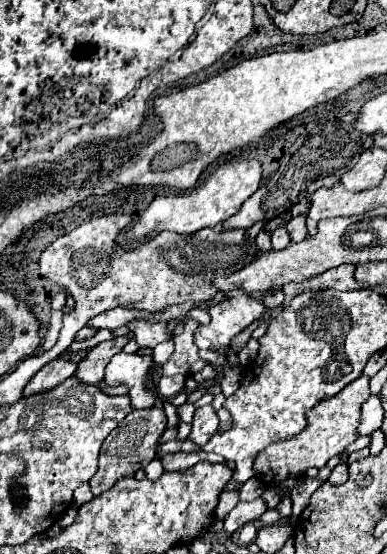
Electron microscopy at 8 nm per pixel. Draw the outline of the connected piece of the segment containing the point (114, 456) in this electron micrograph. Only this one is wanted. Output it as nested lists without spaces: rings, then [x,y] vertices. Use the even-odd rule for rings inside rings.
[[[159,404],[153,406],[153,408],[129,412],[129,414],[119,422],[119,426],[109,432],[109,436],[105,438],[105,442],[103,442],[103,446],[101,446],[99,470],[97,470],[97,474],[89,480],[93,496],[99,496],[101,492],[109,490],[119,478],[135,476],[137,470],[145,468],[145,466],[155,458],[155,448],[157,448],[157,444],[159,444],[161,434],[165,432],[165,426],[167,426],[167,416],[165,416],[163,406],[159,406]]]

